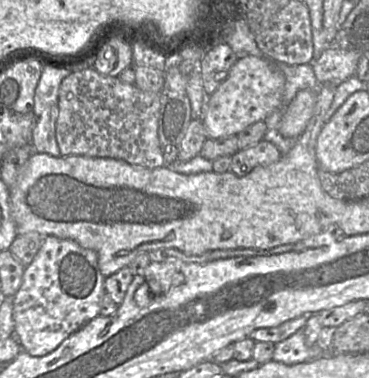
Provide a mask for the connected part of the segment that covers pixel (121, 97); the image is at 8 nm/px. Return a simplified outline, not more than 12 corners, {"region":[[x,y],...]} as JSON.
{"region":[[62,80],[61,156],[165,165],[161,92]]}

